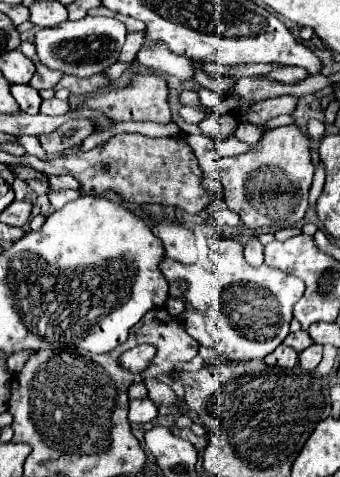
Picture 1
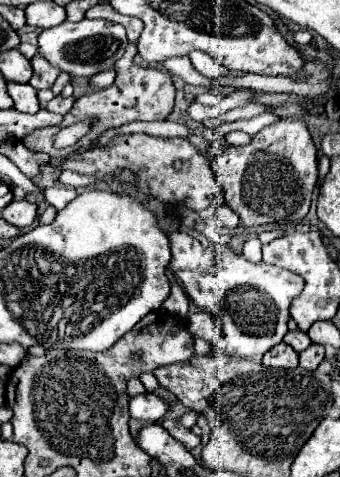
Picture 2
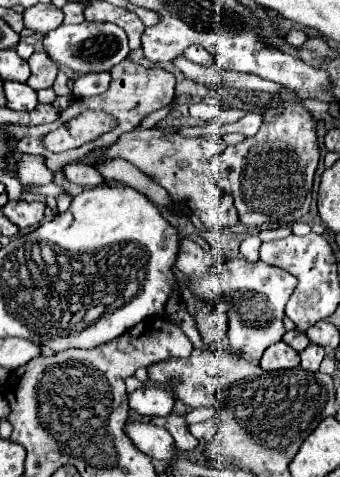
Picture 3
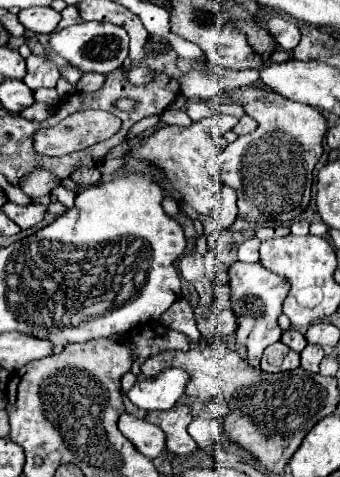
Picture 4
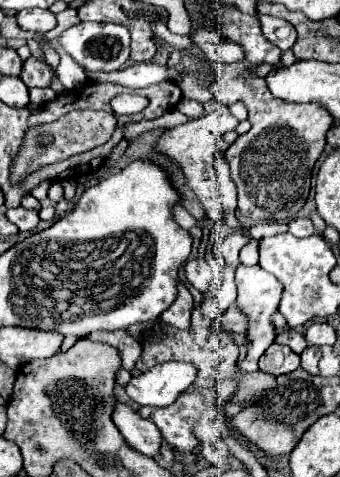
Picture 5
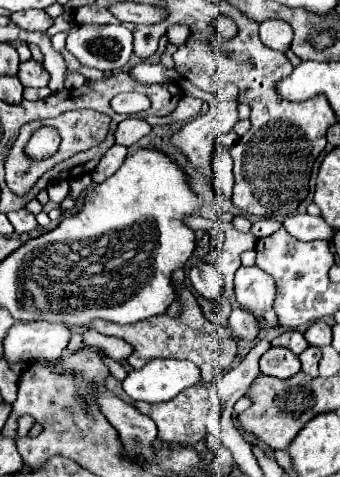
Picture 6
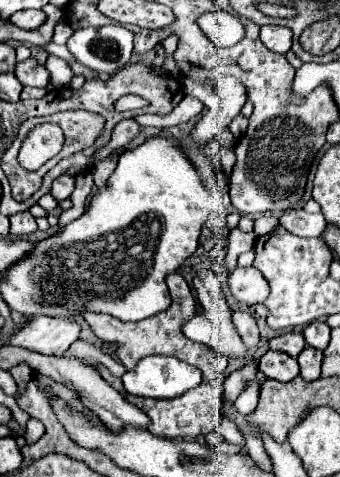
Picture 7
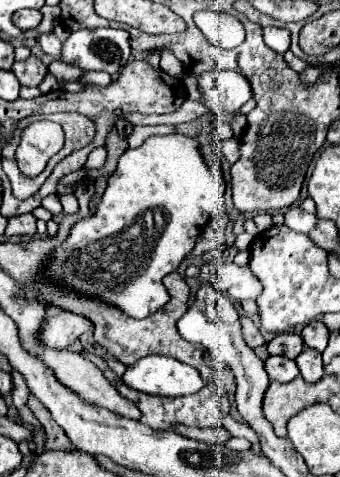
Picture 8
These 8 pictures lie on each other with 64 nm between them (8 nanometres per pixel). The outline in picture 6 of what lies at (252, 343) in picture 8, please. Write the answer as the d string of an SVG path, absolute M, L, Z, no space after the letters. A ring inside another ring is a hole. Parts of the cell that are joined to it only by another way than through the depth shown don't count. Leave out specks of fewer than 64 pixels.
M234 308L228 316L228 328L234 336L240 336L244 340L254 340L258 336L258 328L256 328L256 320L250 316L250 312L242 312L242 308ZM242 316L244 316L244 324L242 324ZM250 322L252 322L252 330L250 330Z

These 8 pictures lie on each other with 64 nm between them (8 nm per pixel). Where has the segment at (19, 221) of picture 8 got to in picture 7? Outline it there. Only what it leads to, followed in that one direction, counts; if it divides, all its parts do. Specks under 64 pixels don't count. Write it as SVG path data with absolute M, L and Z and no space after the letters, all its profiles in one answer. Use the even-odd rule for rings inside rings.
M18 212L10 216L10 228L14 236L22 236L22 234L32 234L36 232L36 220L30 212Z

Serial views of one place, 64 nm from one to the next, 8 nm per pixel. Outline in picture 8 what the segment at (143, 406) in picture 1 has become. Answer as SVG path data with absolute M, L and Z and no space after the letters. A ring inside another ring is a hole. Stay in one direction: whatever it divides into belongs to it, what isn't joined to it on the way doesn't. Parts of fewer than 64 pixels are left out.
M170 356L140 358L124 372L122 382L132 390L152 396L184 396L204 386L196 368Z

